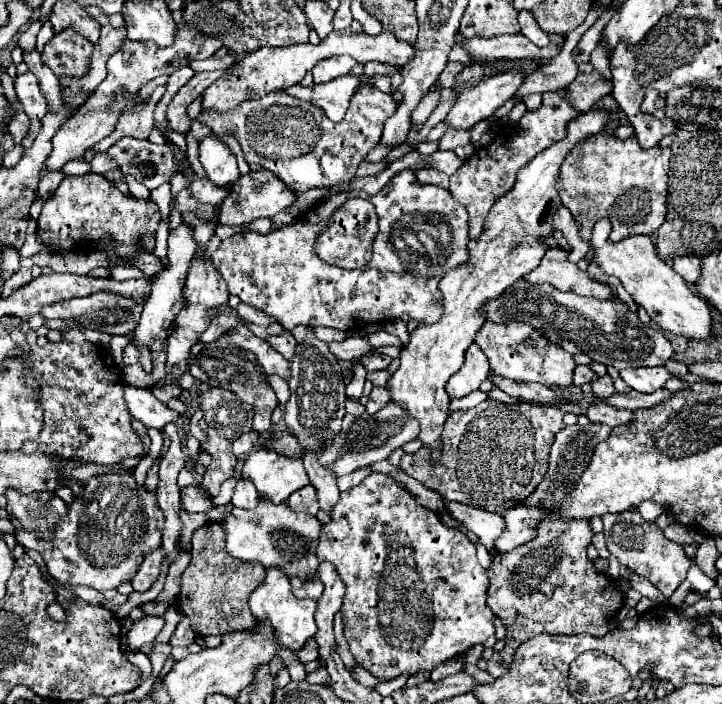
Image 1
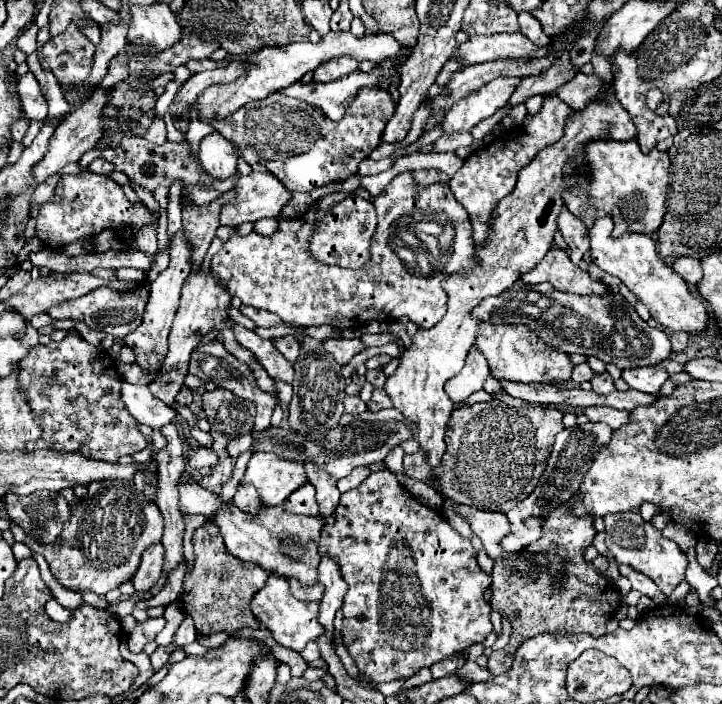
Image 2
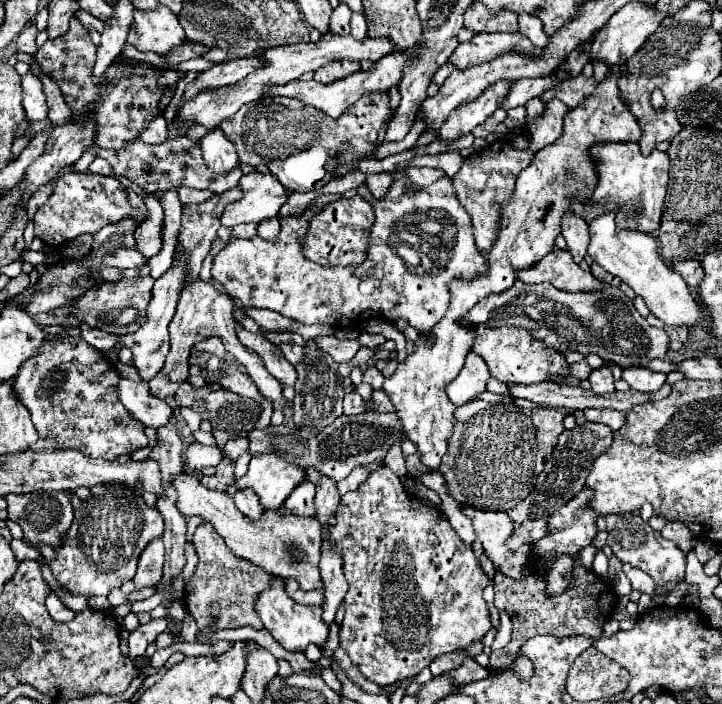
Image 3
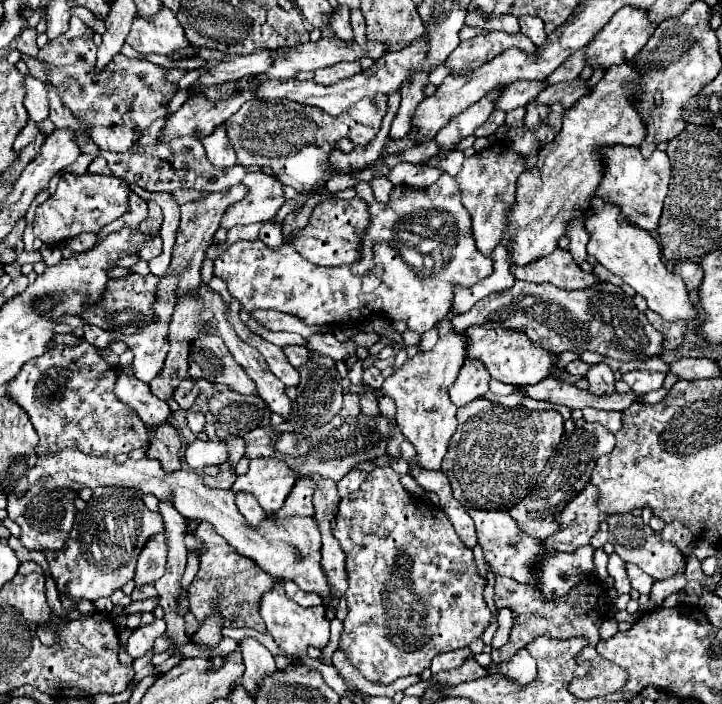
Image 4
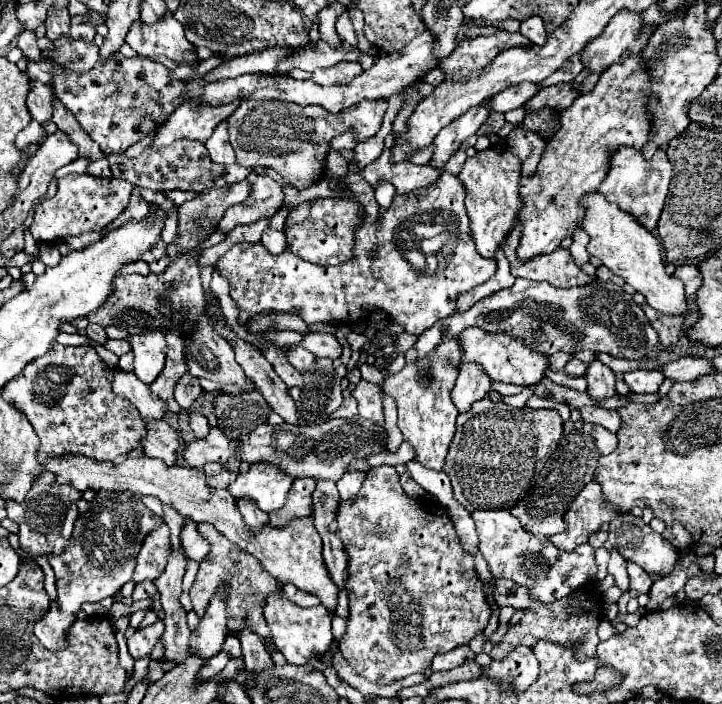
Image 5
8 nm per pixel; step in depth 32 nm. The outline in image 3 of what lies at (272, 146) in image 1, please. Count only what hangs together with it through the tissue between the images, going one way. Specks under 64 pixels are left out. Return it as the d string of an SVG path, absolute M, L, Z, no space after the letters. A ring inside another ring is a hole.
M366 92L338 120L324 116L318 108L306 106L296 98L264 98L244 104L232 118L218 127L236 146L240 162L250 166L264 164L292 192L310 192L322 188L332 178L342 178L356 170L356 162L342 164L338 158L346 152L362 158L378 142L382 124L392 116L386 92Z

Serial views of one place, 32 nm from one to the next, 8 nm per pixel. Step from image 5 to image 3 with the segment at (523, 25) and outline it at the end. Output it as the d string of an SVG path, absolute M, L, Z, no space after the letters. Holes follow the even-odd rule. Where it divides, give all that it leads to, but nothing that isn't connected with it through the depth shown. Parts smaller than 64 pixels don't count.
M520 14L518 24L520 24L520 32L528 36L536 46L544 48L548 44L548 36L544 34L540 20L536 20L532 14Z

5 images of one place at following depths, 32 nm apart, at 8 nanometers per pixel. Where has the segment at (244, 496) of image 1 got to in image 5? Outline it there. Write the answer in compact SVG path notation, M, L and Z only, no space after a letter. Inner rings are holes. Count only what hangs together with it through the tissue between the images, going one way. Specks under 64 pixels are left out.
M240 498L240 500L236 500L236 504L238 504L238 510L240 510L244 522L252 528L252 532L258 532L268 522L268 514L262 512L252 498Z

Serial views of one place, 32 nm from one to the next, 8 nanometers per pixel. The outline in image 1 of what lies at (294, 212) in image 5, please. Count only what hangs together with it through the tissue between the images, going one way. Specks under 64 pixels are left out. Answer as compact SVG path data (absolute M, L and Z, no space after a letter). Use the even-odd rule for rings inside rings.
M402 170L376 196L368 196L366 192L348 191L328 197L326 201L321 201L314 207L316 208L310 209L302 217L297 218L294 224L270 234L258 234L258 232L246 230L222 240L220 248L212 254L212 262L216 264L218 272L226 280L230 294L238 296L242 302L254 306L256 310L266 312L286 330L292 330L296 324L352 330L362 322L366 324L390 322L390 320L402 318L402 314L410 314L410 318L416 318L418 322L428 320L430 324L436 322L436 318L440 318L440 306L438 306L440 276L456 268L456 264L462 264L464 260L468 260L466 244L470 240L468 214L464 212L464 206L452 198L448 190L420 184L416 180L416 170ZM354 197L366 198L374 204L380 218L378 220L380 232L374 240L372 260L360 270L344 270L344 268L327 264L317 257L313 246L315 238L327 228L331 214L348 199ZM398 236L406 242L412 254L414 268L402 266L402 260L398 258Z

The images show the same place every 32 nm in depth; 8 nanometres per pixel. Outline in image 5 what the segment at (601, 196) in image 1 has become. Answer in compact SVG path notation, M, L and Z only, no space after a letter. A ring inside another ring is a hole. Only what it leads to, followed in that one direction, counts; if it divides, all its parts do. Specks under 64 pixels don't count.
M618 148L610 158L610 168L600 184L598 192L608 200L618 204L618 208L626 214L632 214L644 228L654 230L668 194L668 186L672 180L672 164L666 156L666 152L658 150L656 156L650 160L644 160L640 150L636 148Z

